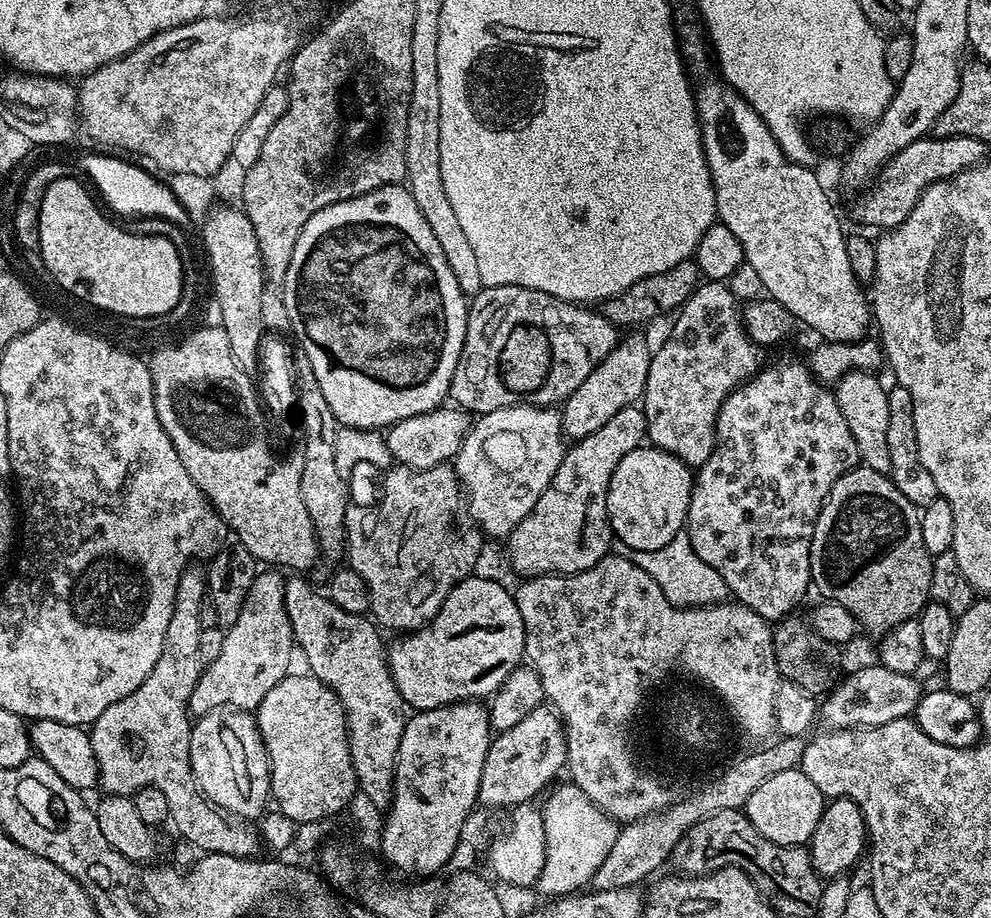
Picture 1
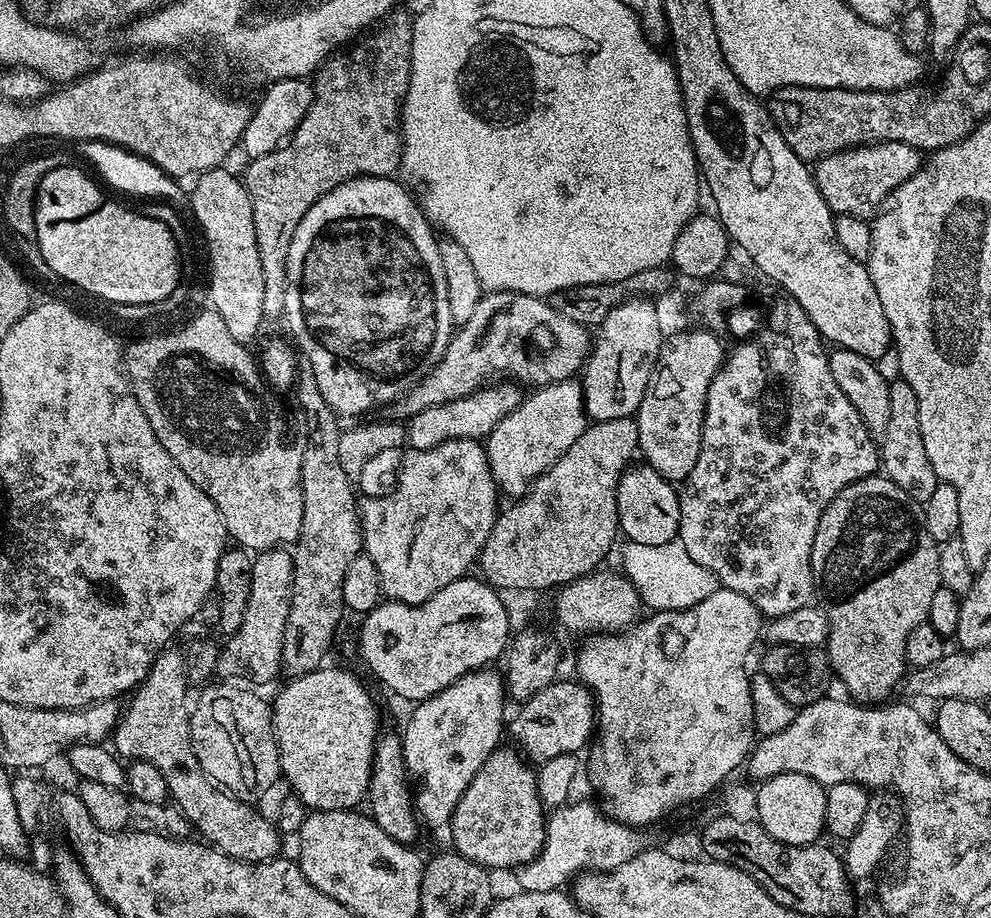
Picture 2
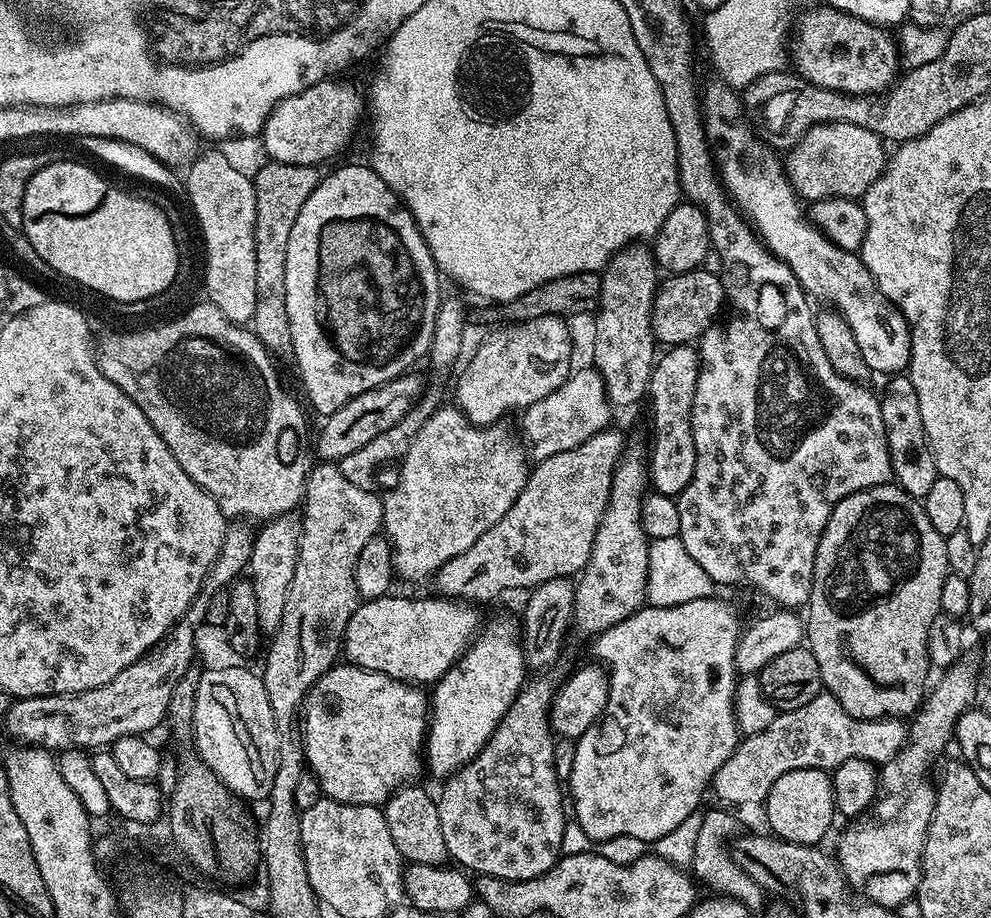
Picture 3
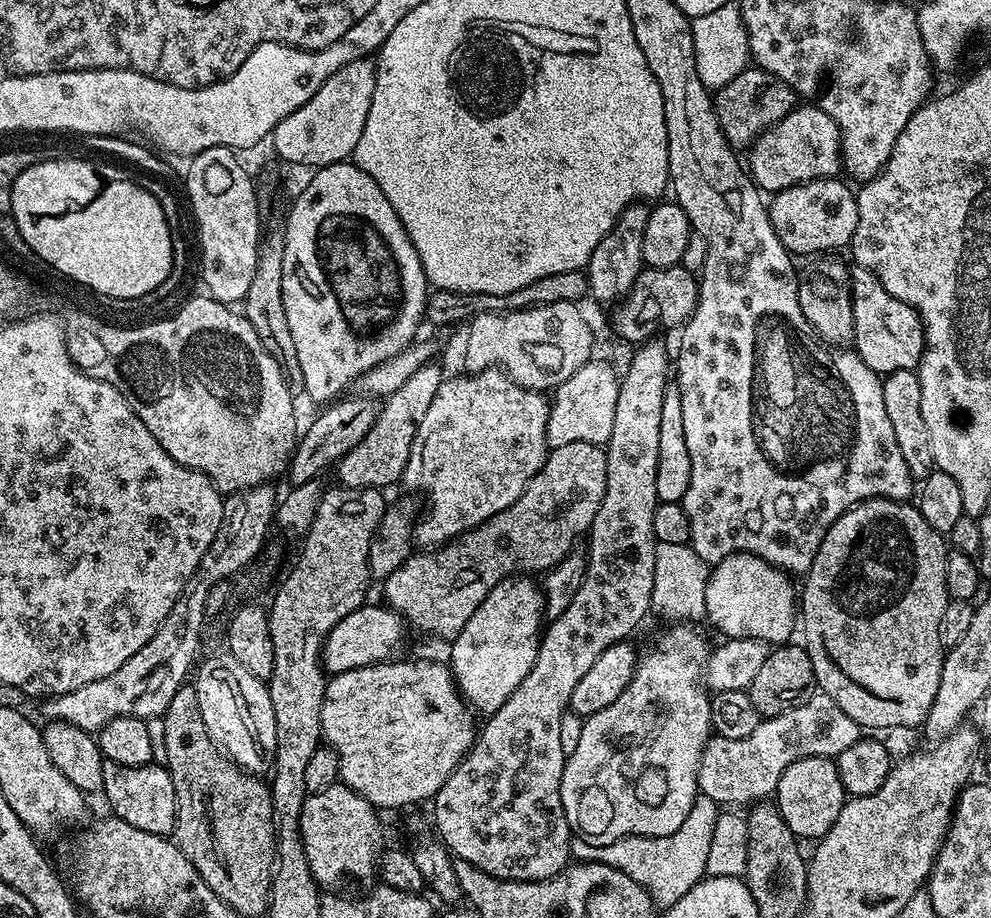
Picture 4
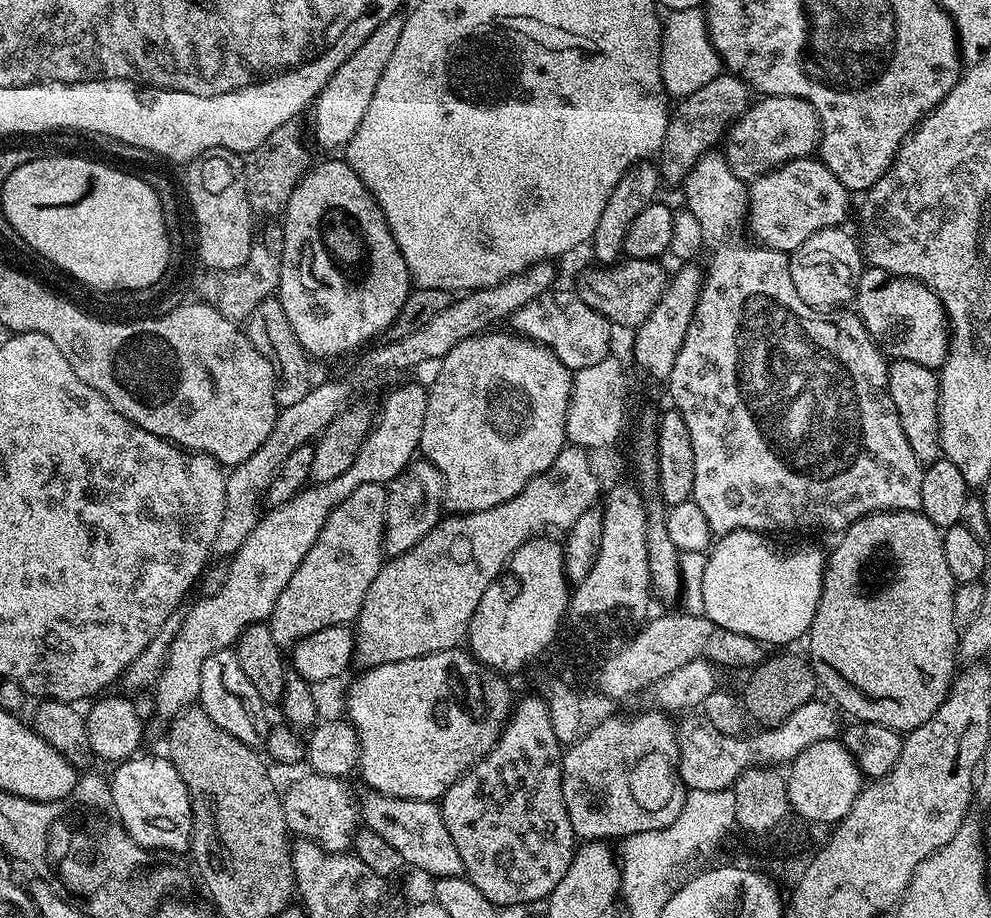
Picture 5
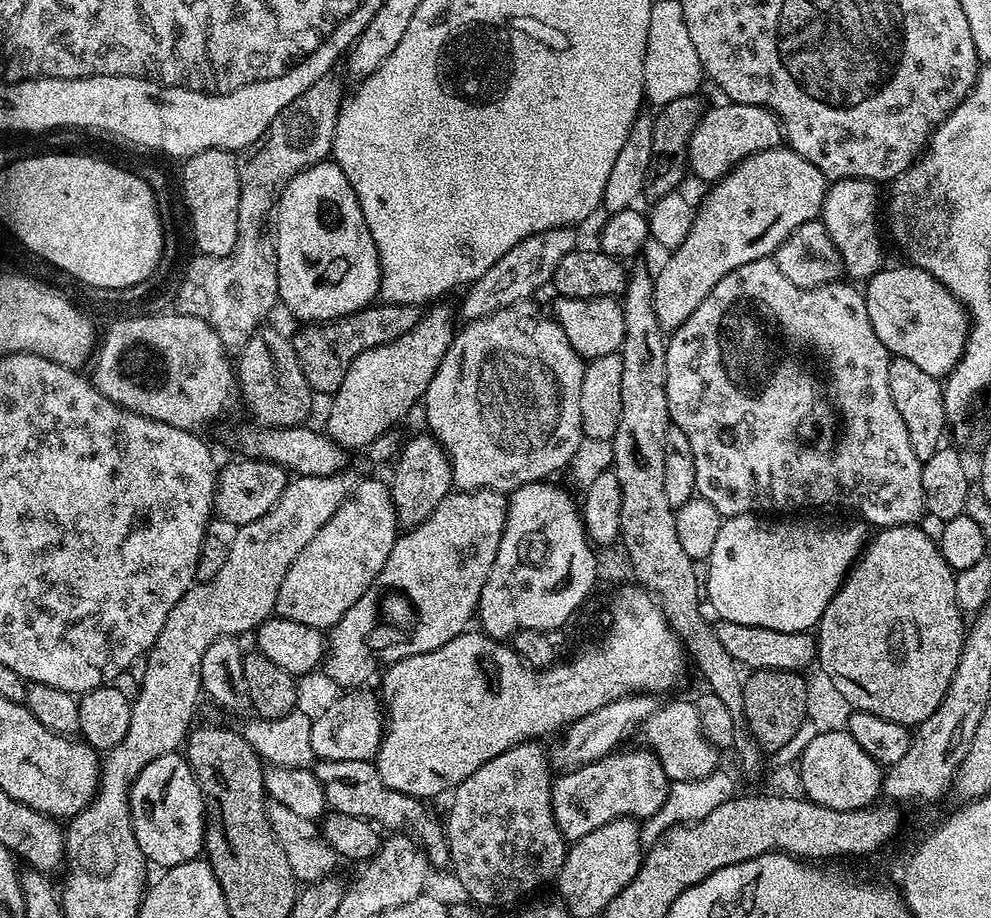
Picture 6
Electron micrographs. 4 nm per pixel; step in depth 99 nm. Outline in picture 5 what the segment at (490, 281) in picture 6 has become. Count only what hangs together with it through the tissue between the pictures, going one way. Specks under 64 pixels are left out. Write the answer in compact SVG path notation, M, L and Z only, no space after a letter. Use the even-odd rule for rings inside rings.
M555 263L533 264L532 267L494 286L474 288L470 292L457 295L452 304L446 306L446 310L440 311L429 324L422 326L422 330L414 330L414 334L406 334L406 338L382 342L384 344L378 348L374 346L361 351L355 357L356 365L341 380L328 380L325 384L313 383L308 393L298 402L294 402L294 406L280 408L276 414L274 430L270 430L270 438L266 438L266 442L262 442L262 446L254 454L250 454L250 458L246 458L246 462L235 465L227 473L226 506L222 526L216 535L215 555L231 558L240 549L242 542L250 538L250 530L254 530L262 515L260 500L262 504L270 482L276 477L286 458L294 454L298 446L319 437L320 433L330 426L330 422L334 422L334 418L338 418L338 414L355 401L352 400L355 396L360 396L363 392L372 392L379 384L391 385L403 377L400 376L403 372L408 372L427 360L439 362L447 352L454 350L454 346L458 346L458 342L481 335L486 329L497 325L494 323L498 320L507 321L522 306L526 306L526 302L538 298L538 294L549 291L555 285L552 283L556 280L556 268L552 264Z

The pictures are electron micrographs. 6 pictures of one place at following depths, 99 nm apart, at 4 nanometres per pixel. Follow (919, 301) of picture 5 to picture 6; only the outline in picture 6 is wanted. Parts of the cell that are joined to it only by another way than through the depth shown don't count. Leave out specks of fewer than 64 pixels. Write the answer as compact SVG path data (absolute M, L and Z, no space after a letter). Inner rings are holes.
M881 267L863 289L874 334L878 334L882 346L886 346L892 356L910 358L910 362L931 376L947 377L955 370L968 341L970 321L964 305L926 270L888 267Z

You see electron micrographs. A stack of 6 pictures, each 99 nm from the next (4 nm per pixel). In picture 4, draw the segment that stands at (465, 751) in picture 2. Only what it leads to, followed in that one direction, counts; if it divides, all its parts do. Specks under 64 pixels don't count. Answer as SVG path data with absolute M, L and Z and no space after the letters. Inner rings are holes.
M531 575L507 576L486 598L482 606L470 614L470 622L462 626L455 640L451 641L450 667L457 687L465 699L479 712L496 712L518 690L522 678L530 674L530 666L538 658L542 629L546 624L544 593Z

